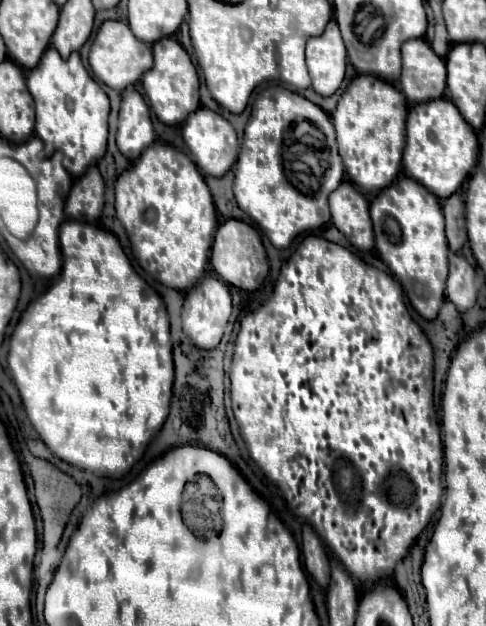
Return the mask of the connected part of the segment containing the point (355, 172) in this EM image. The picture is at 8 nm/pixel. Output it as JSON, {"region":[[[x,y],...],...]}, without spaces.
{"region":[[[356,75],[350,81],[350,85],[346,87],[346,91],[342,93],[336,109],[332,111],[338,151],[344,161],[348,179],[354,185],[358,185],[362,193],[378,193],[378,191],[382,191],[382,187],[390,185],[398,177],[400,165],[402,165],[402,147],[404,147],[404,139],[406,139],[406,133],[404,133],[406,131],[406,111],[408,111],[408,101],[402,95],[402,91],[398,91],[392,83],[386,83],[384,79],[380,79],[376,75]]]}

